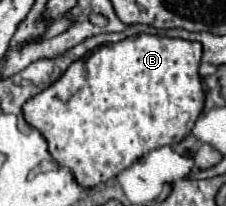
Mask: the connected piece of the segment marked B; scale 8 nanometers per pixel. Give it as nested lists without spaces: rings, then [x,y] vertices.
[[[138,34],[110,46],[100,46],[86,58],[72,62],[54,84],[24,104],[22,114],[24,120],[46,138],[50,156],[60,166],[72,170],[74,180],[80,186],[92,188],[118,176],[138,158],[142,158],[142,154],[148,154],[160,146],[174,146],[186,134],[190,134],[198,114],[202,114],[204,108],[202,78],[198,76],[200,58],[200,42]]]

